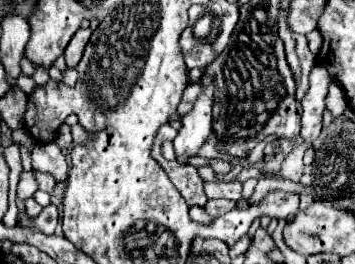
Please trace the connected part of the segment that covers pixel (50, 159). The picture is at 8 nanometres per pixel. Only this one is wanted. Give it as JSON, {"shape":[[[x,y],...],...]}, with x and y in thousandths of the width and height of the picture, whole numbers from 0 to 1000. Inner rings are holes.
{"shape":[[[115,542],[115,549],[99,549],[93,580],[93,640],[110,640],[110,648],[132,648],[144,655],[161,693],[177,693],[189,678],[189,610],[177,595],[177,580],[166,580],[166,557],[161,542]]]}

